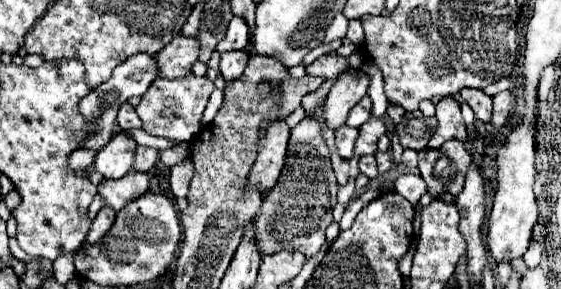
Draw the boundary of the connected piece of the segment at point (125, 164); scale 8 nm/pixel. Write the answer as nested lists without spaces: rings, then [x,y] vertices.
[[[124,133],[114,135],[110,143],[96,155],[94,171],[102,173],[104,179],[120,179],[124,173],[132,169],[134,149],[136,143],[128,135]]]

